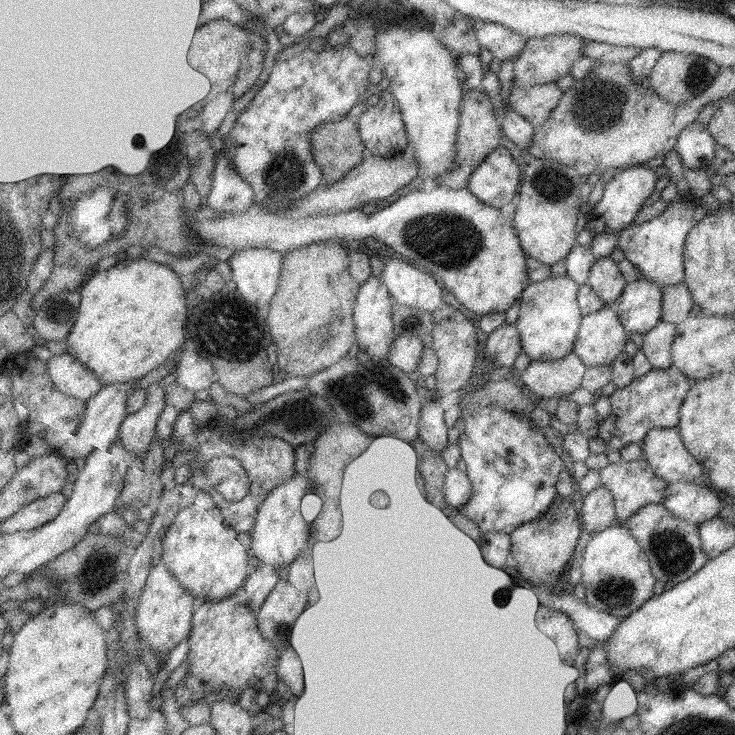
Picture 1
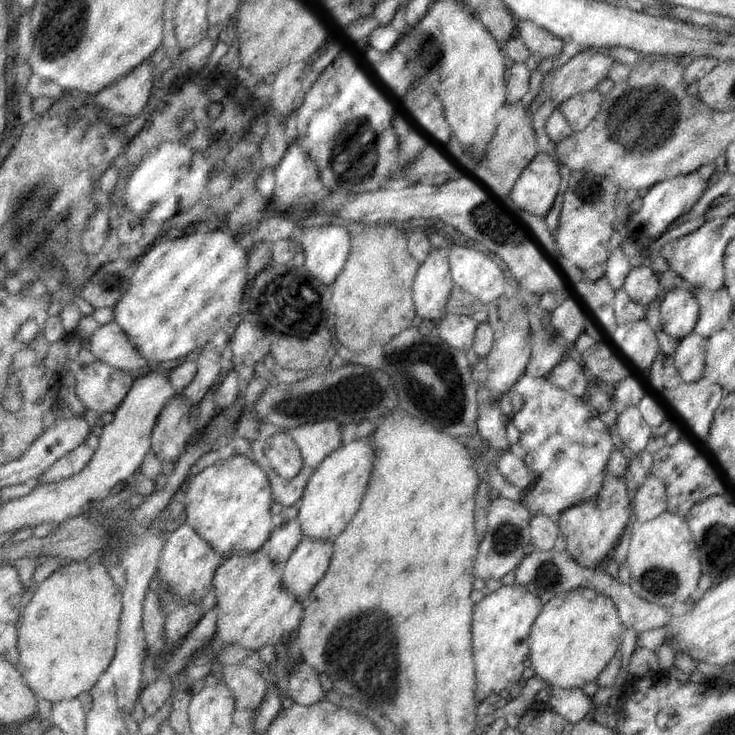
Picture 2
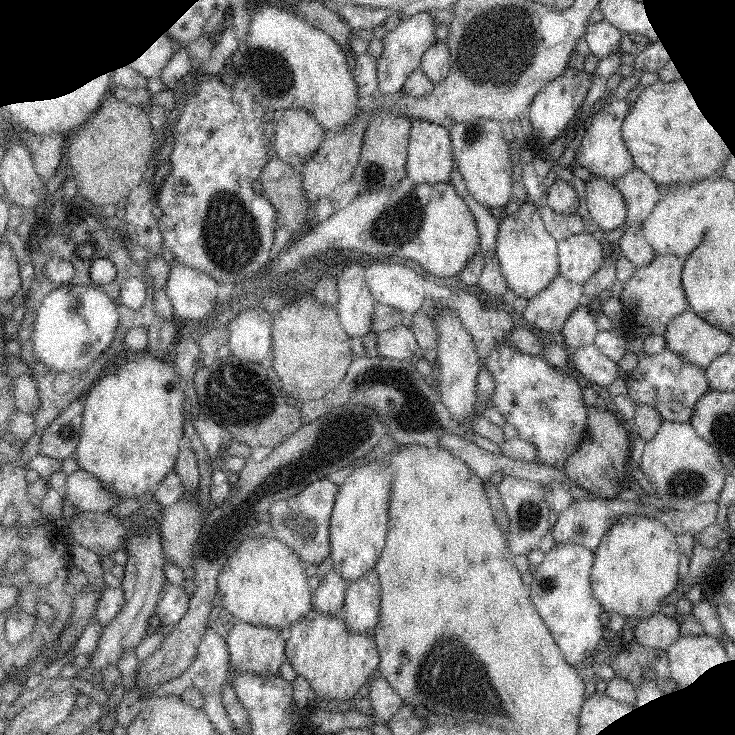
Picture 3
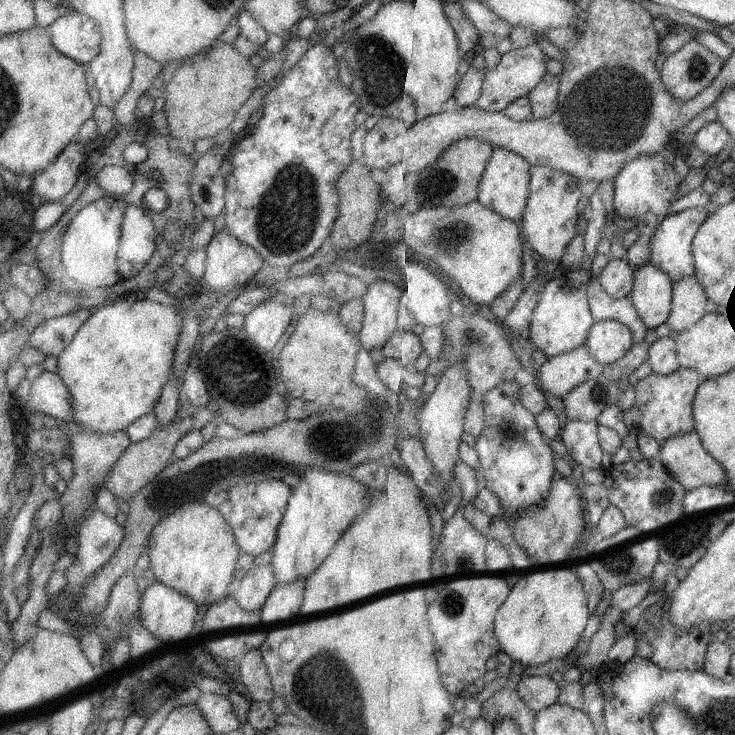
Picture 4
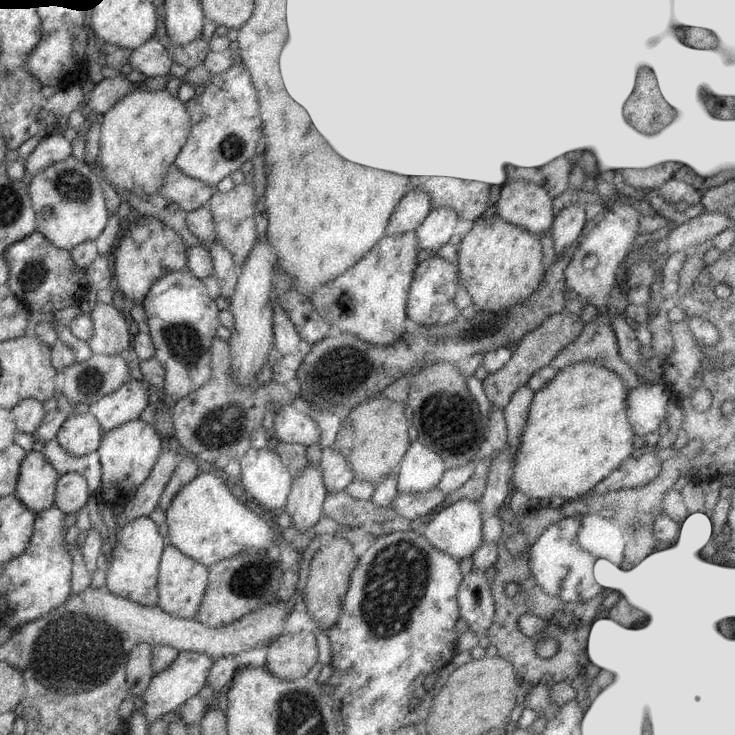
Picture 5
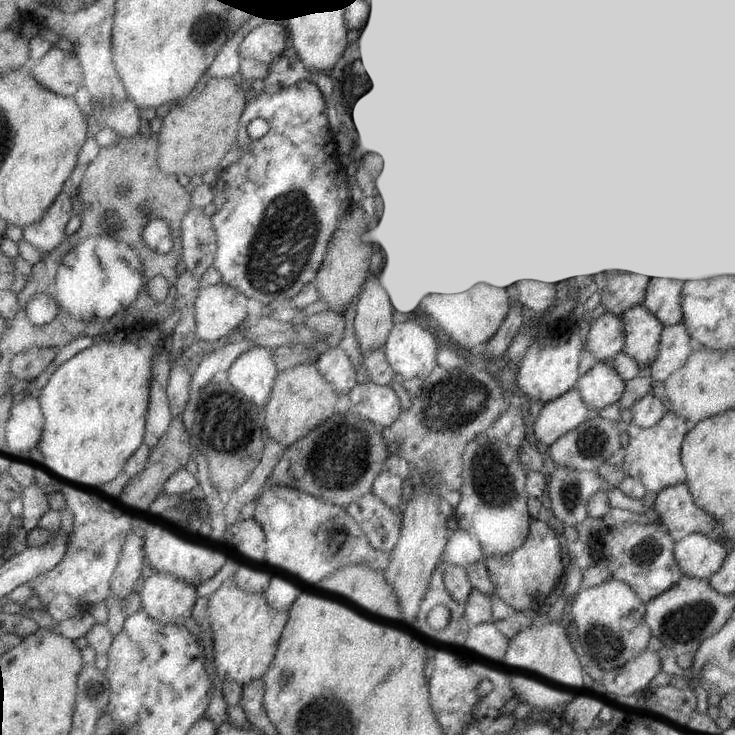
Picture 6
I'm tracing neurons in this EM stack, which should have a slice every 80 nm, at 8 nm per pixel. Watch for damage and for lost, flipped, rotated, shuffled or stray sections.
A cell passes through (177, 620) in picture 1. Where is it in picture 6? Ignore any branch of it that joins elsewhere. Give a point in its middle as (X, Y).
(172, 601)

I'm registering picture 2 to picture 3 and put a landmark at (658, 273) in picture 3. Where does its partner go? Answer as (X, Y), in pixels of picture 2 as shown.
(695, 393)

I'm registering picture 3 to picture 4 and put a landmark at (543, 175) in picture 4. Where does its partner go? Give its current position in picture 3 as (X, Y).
(460, 133)

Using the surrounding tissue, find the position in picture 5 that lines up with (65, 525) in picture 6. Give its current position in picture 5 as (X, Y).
(624, 288)

